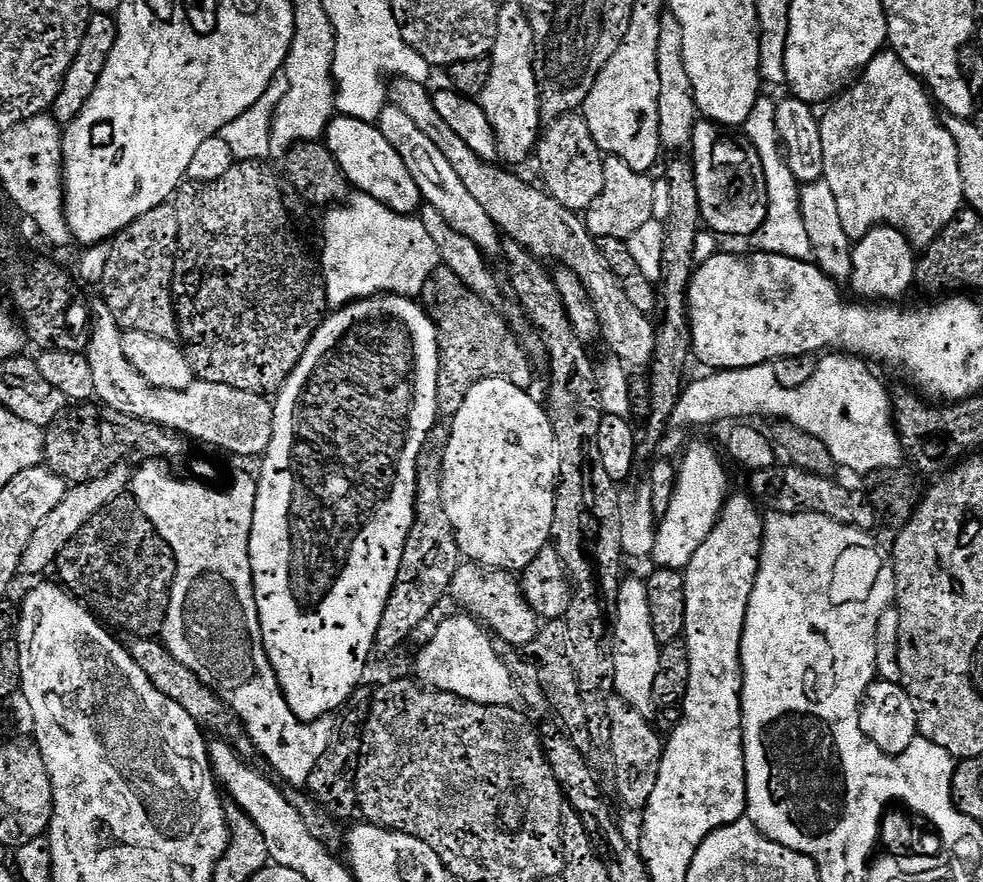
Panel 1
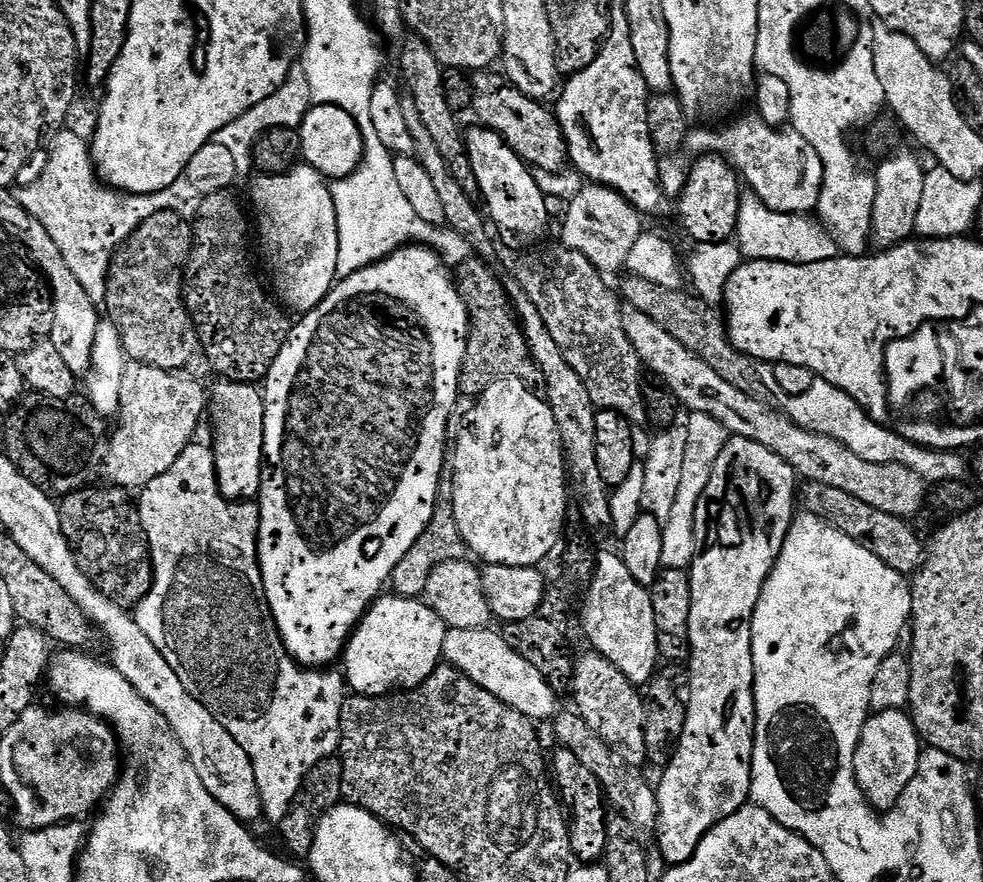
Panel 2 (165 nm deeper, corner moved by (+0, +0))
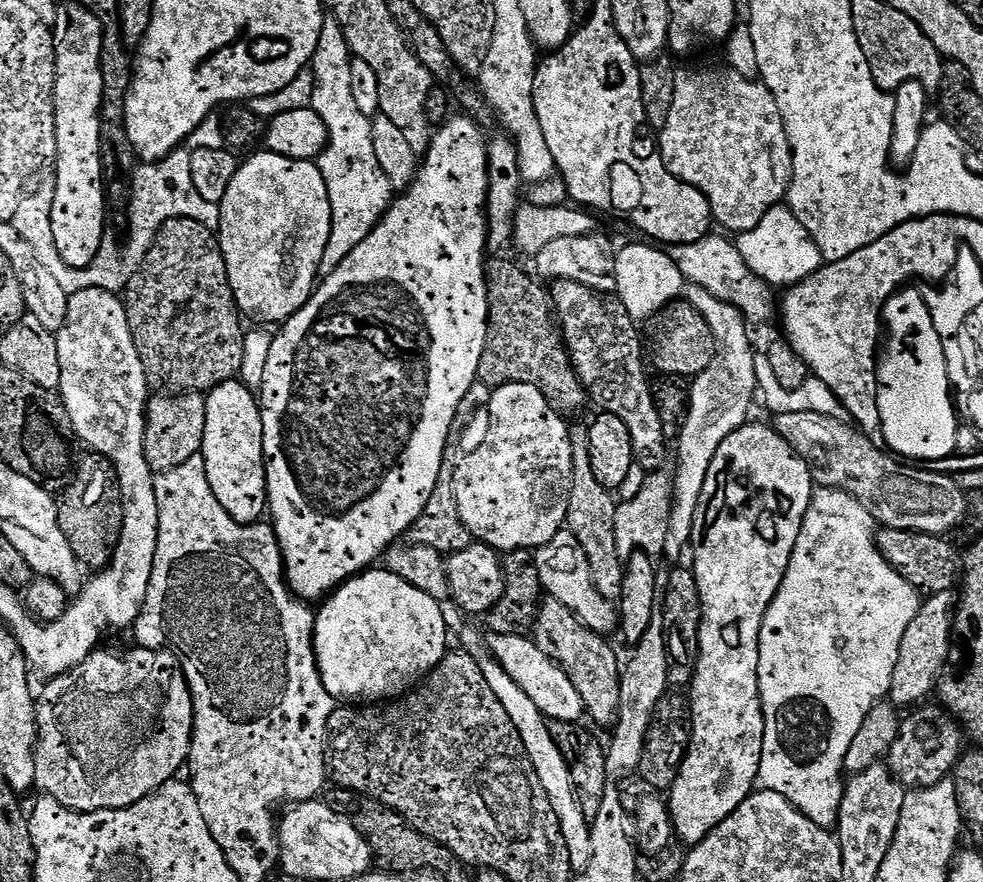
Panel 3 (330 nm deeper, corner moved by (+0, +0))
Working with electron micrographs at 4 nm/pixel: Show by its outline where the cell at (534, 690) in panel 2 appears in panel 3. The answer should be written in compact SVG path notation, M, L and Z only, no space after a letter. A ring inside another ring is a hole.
M492 634L487 637L486 643L493 658L504 667L506 674L510 674L510 678L514 678L514 682L518 682L518 686L522 686L522 690L526 690L526 694L530 694L534 706L538 706L538 710L548 720L574 724L585 715L584 703L582 698L578 698L578 690L574 690L574 682L570 682L559 664L538 650L535 639L527 635Z

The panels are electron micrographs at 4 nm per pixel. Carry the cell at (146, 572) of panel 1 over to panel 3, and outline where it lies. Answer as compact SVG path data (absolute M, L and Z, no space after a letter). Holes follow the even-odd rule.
M87 455L81 460L79 457L74 468L74 479L63 489L56 509L58 526L66 534L76 559L85 569L99 570L112 561L118 546L124 521L124 504L120 500L120 486L116 483L116 467L102 455Z

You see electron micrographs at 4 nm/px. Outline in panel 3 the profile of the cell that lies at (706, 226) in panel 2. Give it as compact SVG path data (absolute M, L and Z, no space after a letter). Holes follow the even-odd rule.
M608 14L604 16L604 24L577 27L561 48L545 56L548 57L539 61L534 78L534 110L538 114L538 126L546 134L557 173L567 186L569 199L596 212L613 211L617 219L629 220L640 234L648 235L645 237L649 241L664 246L698 242L709 235L714 228L710 202L702 190L676 180L666 170L659 141L644 114L641 65L618 34L614 18Z

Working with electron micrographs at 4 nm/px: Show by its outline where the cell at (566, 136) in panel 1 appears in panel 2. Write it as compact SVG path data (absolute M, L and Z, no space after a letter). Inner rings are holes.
M476 70L471 73L472 76L472 108L476 111L476 116L483 127L490 131L499 132L510 147L515 150L517 155L524 160L525 164L533 169L559 172L569 163L568 148L564 131L558 121L556 113L547 103L539 100L531 100L522 90L518 90L508 81L507 76L496 70Z

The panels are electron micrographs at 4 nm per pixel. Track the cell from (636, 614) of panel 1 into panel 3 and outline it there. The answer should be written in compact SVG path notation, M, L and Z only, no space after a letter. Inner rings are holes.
M561 530L558 534L554 534L550 542L535 549L534 555L540 587L551 599L562 602L566 610L573 612L587 628L594 630L600 636L608 638L611 637L611 632L617 631L617 605L611 600L602 598L602 594L598 594L594 578L590 574L590 562L586 562L586 553L572 532Z

